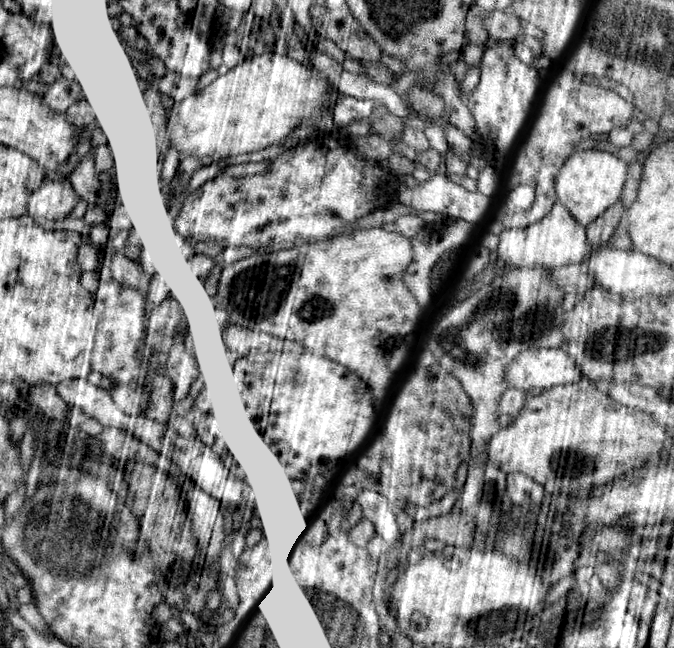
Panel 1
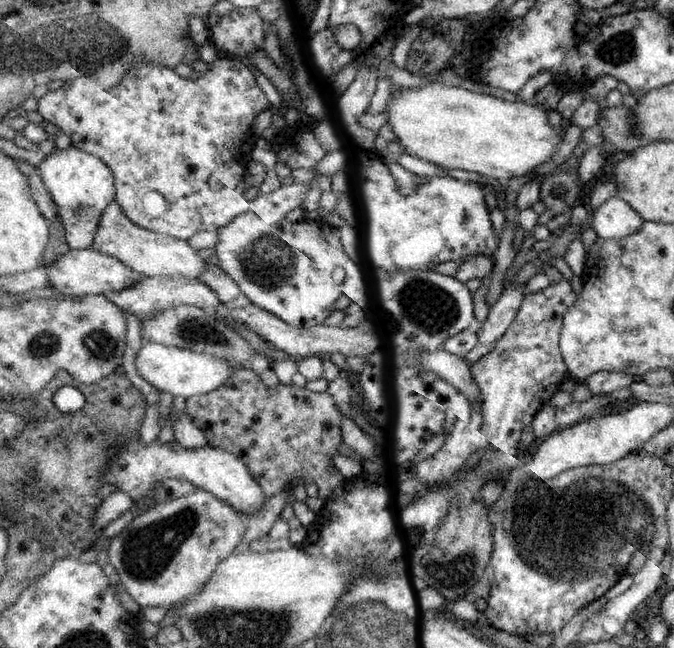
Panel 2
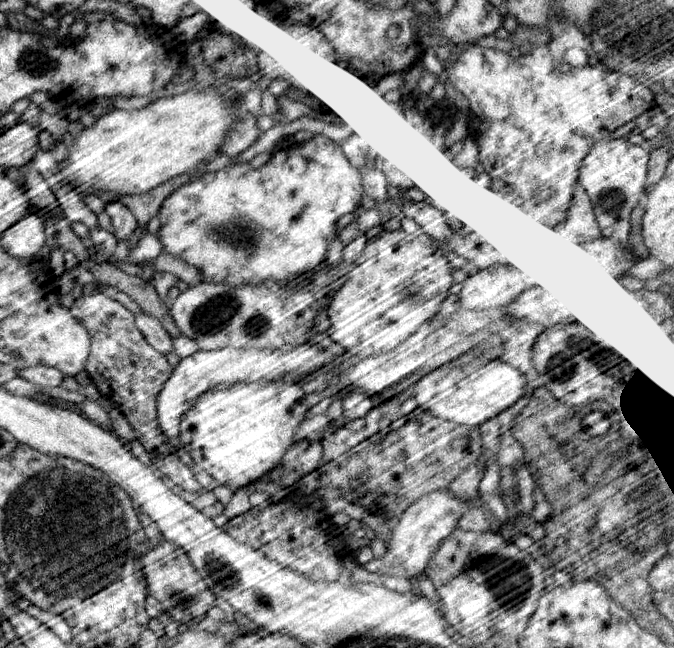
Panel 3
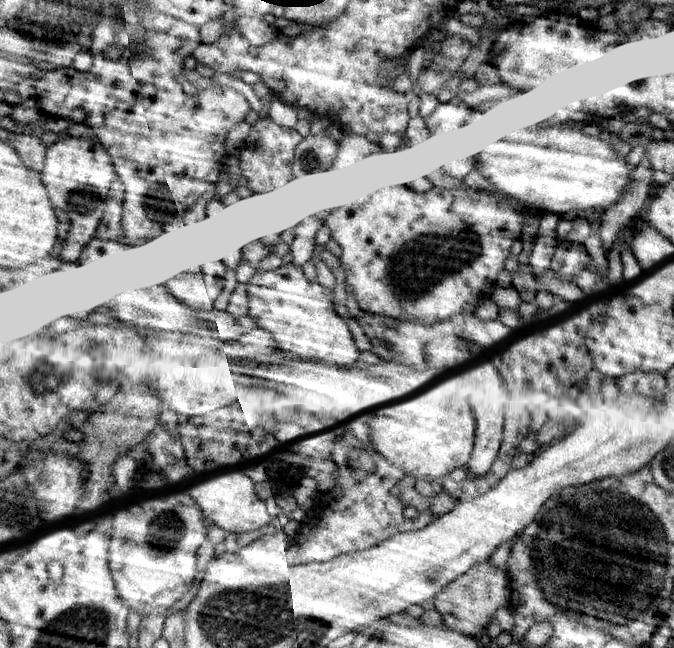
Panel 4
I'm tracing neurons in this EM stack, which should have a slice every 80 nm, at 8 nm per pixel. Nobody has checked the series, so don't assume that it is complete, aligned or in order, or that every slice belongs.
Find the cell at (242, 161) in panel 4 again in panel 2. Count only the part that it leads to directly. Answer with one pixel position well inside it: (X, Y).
(294, 146)

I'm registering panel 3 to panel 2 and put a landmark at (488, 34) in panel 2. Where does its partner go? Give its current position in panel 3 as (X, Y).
(164, 36)

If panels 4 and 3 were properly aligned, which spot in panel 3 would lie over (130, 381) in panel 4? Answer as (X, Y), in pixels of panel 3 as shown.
(532, 381)

